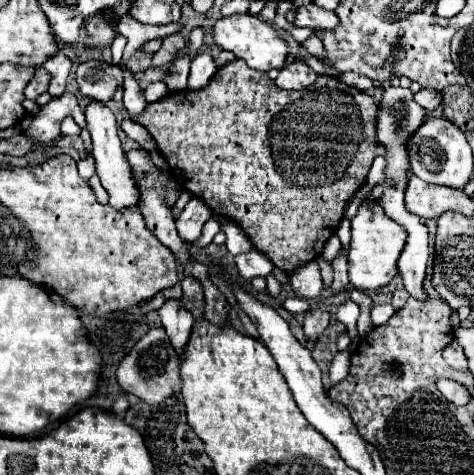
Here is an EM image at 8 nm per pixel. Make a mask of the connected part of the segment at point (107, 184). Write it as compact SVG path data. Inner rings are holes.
M90 101L88 109L86 109L86 121L88 121L88 131L92 135L92 145L94 145L92 157L96 159L96 175L100 177L100 183L102 183L102 187L108 193L108 205L114 207L114 209L132 209L132 207L138 207L140 191L138 191L136 179L132 175L132 169L128 167L124 151L120 147L118 125L116 125L114 113L110 109L106 109L104 103Z

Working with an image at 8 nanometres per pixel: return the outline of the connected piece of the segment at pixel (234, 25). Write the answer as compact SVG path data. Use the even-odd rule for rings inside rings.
M250 13L230 15L230 17L218 19L216 25L214 25L214 41L220 49L232 51L238 59L244 59L246 65L256 69L256 71L282 69L284 61L288 57L286 41L266 21L260 21L258 17L254 17Z

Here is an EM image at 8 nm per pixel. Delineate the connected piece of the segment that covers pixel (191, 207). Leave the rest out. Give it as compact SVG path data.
M193 197L190 202L187 203L182 213L180 213L178 217L174 217L178 235L180 235L184 241L194 241L194 239L198 239L204 223L212 216L211 209L204 202L199 201L202 201L202 199Z

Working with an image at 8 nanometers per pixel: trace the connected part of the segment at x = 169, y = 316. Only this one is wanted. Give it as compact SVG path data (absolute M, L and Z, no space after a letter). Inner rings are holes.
M168 299L158 309L158 315L162 319L162 327L164 327L166 335L170 337L172 347L176 349L178 357L182 359L184 347L186 347L186 343L190 339L190 331L192 331L192 325L194 325L194 317L188 311L184 311L184 307L180 305L178 299Z

